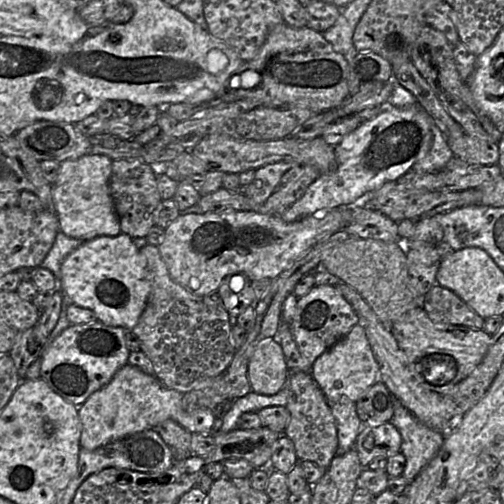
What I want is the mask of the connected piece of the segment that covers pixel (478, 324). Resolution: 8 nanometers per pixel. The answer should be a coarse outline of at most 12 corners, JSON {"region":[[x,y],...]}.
{"region":[[435,284],[423,308],[435,322],[482,329],[485,319]]}

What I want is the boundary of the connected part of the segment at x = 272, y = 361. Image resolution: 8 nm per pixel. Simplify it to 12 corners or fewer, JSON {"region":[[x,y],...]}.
{"region":[[275,339],[259,343],[248,363],[252,391],[274,395],[289,368]]}

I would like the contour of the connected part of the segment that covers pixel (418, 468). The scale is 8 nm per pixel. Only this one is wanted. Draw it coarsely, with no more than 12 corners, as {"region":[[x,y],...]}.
{"region":[[394,398],[402,476],[410,484],[438,454],[445,434]]}

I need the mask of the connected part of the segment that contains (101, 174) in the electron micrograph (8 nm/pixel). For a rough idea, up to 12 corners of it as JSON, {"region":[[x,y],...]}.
{"region":[[113,160],[60,163],[52,184],[59,229],[87,241],[117,236]]}

